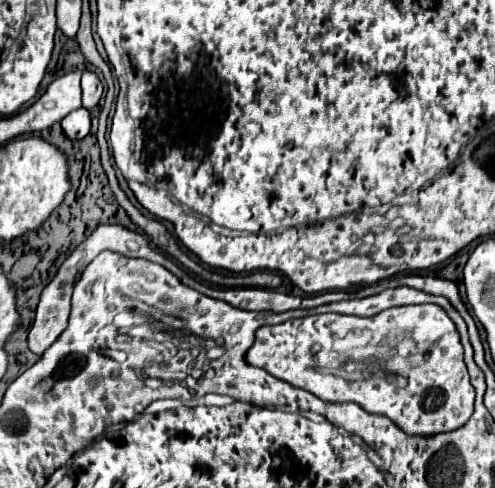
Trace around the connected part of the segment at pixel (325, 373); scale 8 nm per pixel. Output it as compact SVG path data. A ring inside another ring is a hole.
M437 304L389 308L369 318L349 316L349 326L345 326L343 314L317 314L317 316L287 320L275 326L261 326L255 334L255 344L245 354L245 360L254 367L266 370L279 380L289 382L291 386L315 394L325 402L333 402L333 404L355 402L365 412L383 414L391 418L405 434L413 434L413 436L417 434L435 436L441 432L453 432L461 428L473 414L475 390L469 382L467 366L463 362L463 346L459 340L459 332L453 320L449 318L449 314ZM407 354L415 362L417 374L409 372L403 376L403 358L407 358ZM389 374L395 374L397 380L389 380L387 378Z

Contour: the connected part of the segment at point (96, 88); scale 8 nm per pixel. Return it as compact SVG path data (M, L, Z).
M83 70L83 78L81 78L81 88L83 88L83 106L87 110L95 108L101 94L103 94L103 84L99 80L99 76L91 70Z

